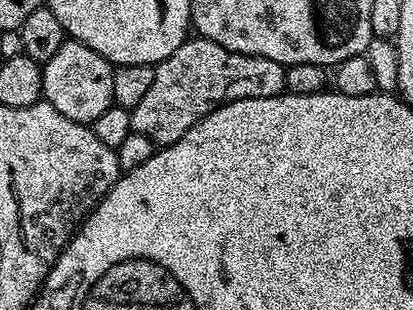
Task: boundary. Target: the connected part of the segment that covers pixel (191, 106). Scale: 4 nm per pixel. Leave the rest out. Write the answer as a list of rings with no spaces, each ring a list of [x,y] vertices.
[[[199,37],[185,39],[181,47],[174,49],[174,53],[170,53],[170,57],[166,57],[161,63],[155,64],[155,68],[154,81],[146,97],[142,97],[142,101],[138,101],[138,105],[131,108],[131,112],[132,130],[150,137],[150,141],[154,141],[157,148],[169,147],[170,144],[176,143],[178,137],[185,135],[202,117],[232,99],[274,97],[284,91],[284,64],[270,61],[270,57],[234,53],[230,49],[222,49],[222,45],[214,41]]]

